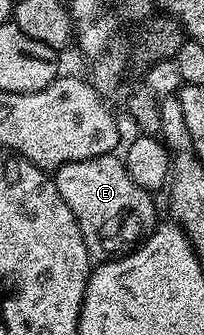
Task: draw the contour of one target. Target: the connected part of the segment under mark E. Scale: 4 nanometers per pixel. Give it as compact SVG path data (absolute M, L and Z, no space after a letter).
M118 154L66 163L54 172L53 178L57 193L61 193L65 205L69 205L92 257L107 257L134 248L157 226L152 192L141 189L141 185L129 177L127 166Z

